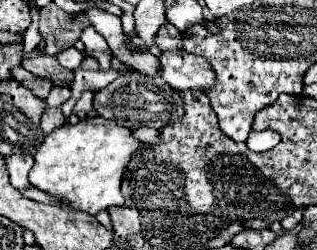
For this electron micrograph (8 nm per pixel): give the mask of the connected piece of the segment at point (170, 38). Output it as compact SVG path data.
M167 22L159 28L159 32L155 34L155 44L161 48L161 50L177 50L181 48L183 44L183 36L181 32L175 32L175 28Z

